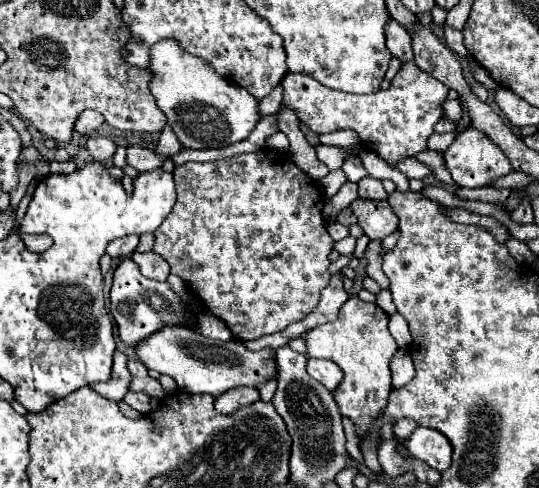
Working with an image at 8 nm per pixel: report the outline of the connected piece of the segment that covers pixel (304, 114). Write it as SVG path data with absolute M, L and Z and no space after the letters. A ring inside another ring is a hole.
M414 62L398 70L388 90L378 90L374 94L332 92L332 88L324 88L308 74L286 74L282 80L282 90L282 108L292 110L312 132L326 134L336 130L354 130L362 142L370 144L366 150L376 152L390 166L404 156L414 156L426 150L434 124L442 118L442 102L448 96L448 88L432 76L420 72Z

